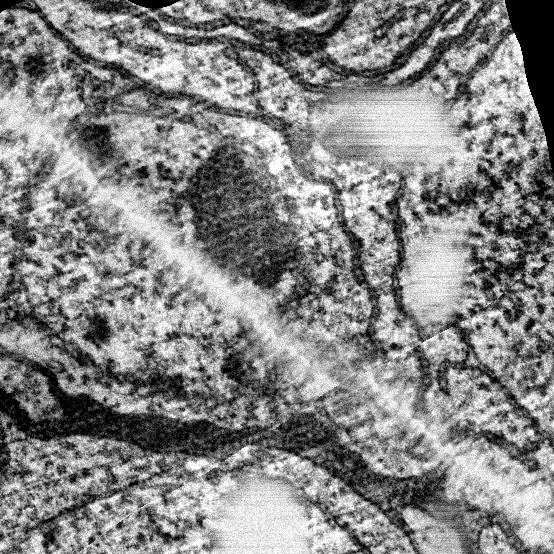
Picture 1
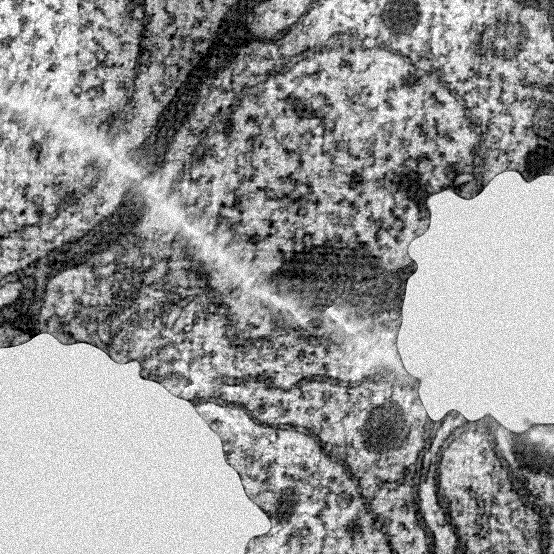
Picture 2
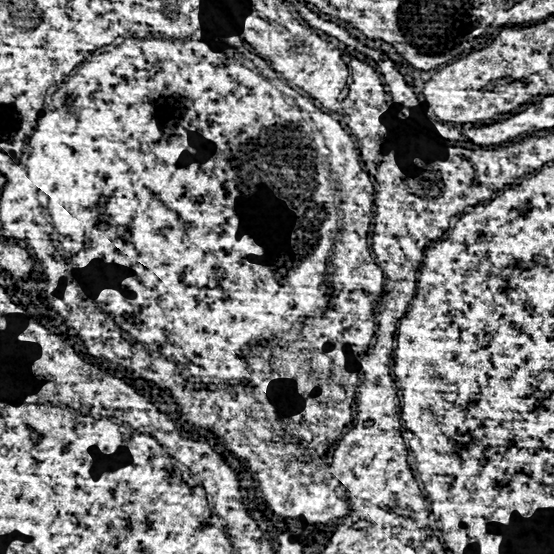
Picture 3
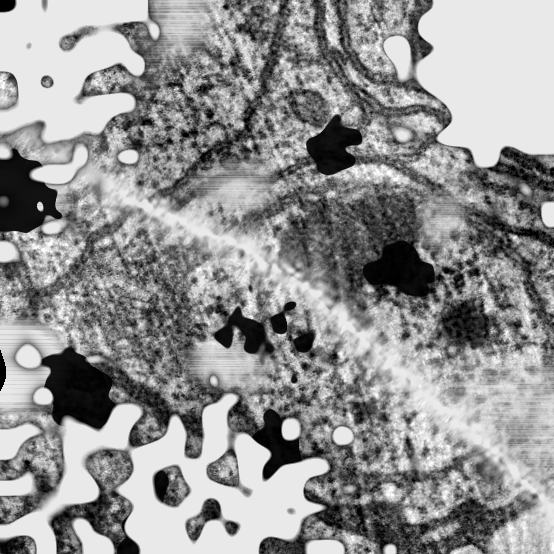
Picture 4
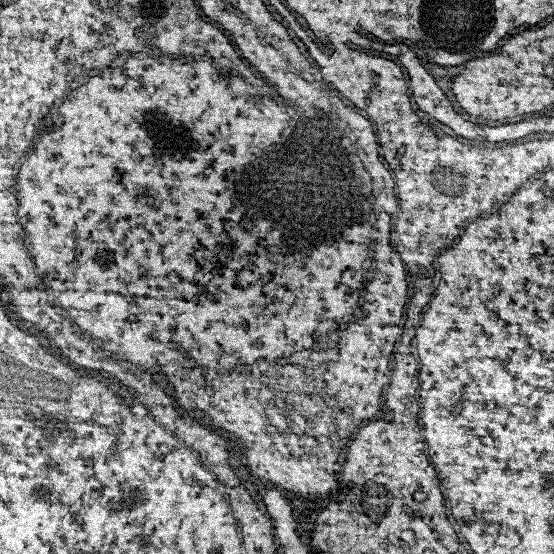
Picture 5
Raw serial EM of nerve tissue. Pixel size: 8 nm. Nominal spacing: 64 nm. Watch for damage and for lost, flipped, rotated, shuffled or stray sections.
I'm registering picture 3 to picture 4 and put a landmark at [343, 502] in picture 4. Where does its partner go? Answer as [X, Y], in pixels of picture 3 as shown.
[44, 296]

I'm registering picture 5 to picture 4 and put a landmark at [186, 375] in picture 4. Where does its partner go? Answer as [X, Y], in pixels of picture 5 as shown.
[215, 373]

